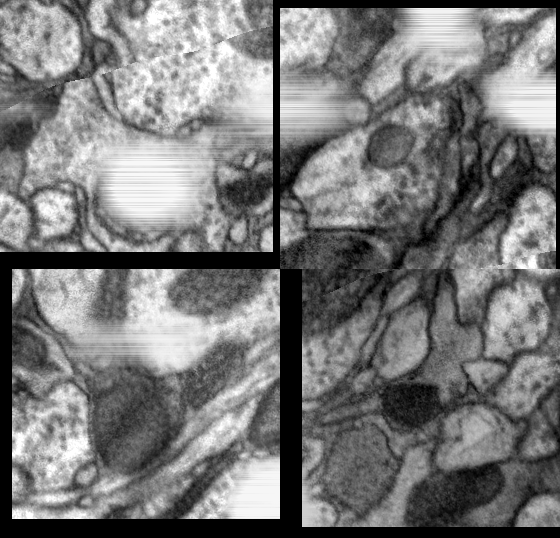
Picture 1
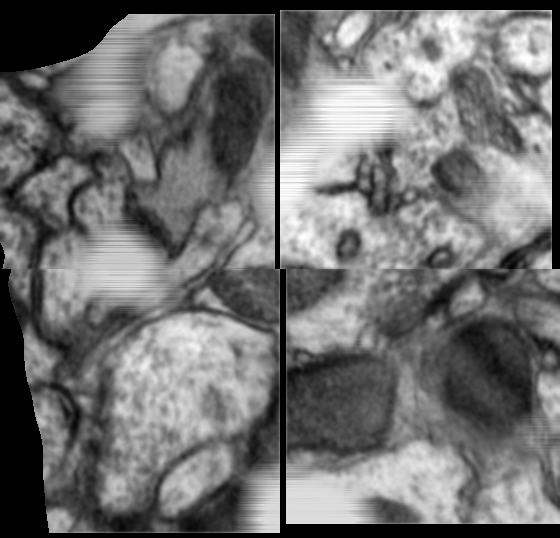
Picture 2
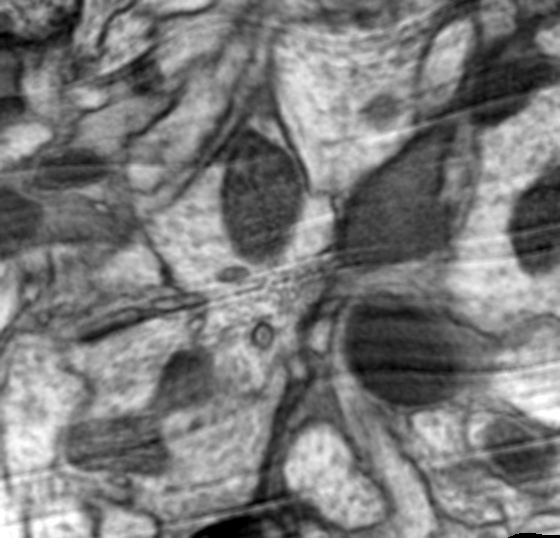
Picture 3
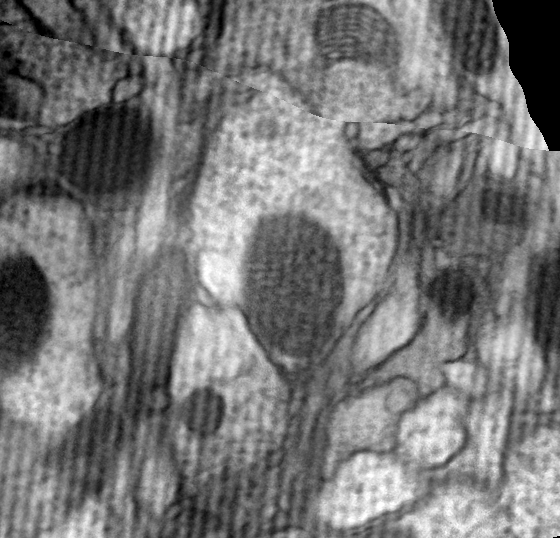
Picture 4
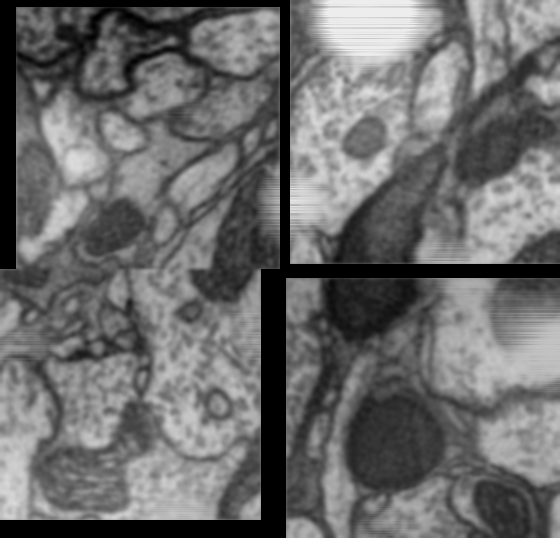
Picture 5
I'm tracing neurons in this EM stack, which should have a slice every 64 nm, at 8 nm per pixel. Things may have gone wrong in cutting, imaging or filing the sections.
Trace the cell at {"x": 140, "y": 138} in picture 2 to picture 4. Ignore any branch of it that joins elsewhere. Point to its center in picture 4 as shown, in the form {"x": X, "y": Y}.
{"x": 468, "y": 377}

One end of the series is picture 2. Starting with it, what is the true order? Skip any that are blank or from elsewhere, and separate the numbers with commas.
2, 3, 5, 4, 1

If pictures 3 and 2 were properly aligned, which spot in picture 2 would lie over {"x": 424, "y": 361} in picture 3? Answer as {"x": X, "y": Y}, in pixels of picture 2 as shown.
{"x": 496, "y": 405}

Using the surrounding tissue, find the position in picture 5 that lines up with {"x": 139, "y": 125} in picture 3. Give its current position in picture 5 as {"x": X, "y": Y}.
{"x": 172, "y": 171}

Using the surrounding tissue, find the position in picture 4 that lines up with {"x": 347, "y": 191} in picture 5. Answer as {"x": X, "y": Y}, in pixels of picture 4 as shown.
{"x": 198, "y": 361}

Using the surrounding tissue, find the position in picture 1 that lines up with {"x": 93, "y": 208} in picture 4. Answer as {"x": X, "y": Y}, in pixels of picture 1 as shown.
{"x": 175, "y": 391}

